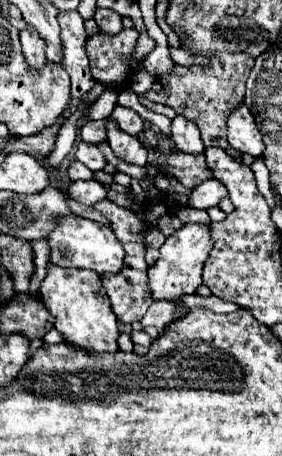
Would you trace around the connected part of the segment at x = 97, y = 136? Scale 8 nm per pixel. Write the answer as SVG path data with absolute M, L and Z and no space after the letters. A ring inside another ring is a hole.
M103 120L85 122L85 125L79 130L79 135L82 141L91 142L91 144L105 142L105 140L107 140L105 122L103 122Z

